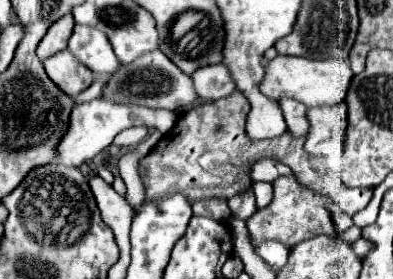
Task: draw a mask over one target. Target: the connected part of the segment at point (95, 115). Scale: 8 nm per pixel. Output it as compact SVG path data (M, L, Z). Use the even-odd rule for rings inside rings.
M92 99L88 103L82 103L72 109L70 113L70 125L66 131L66 137L58 143L56 149L56 161L66 167L80 167L82 163L94 159L104 147L112 143L112 139L128 127L144 125L148 129L158 129L160 133L168 133L176 123L176 113L166 109L148 109L148 107L138 107L138 105L120 105L120 103L110 103L106 99Z

